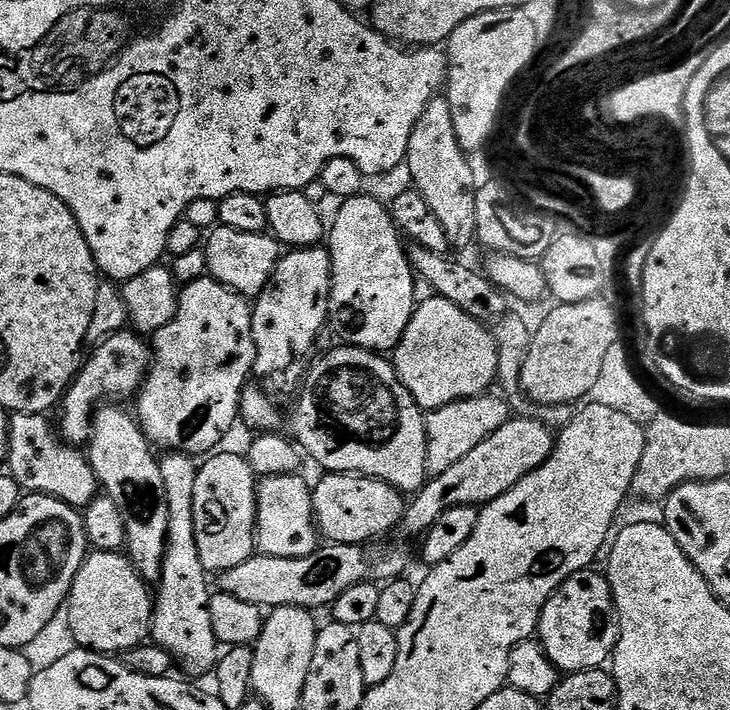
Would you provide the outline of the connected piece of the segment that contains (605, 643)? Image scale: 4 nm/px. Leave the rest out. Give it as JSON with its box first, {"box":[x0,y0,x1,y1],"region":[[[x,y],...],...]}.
{"box":[538,570,620,673],"region":[[[585,570],[566,578],[562,586],[546,602],[540,615],[538,639],[544,653],[554,662],[561,673],[585,672],[591,668],[604,668],[611,661],[612,652],[620,637],[620,620],[616,616],[616,603],[612,597],[612,587],[608,584],[607,575],[596,573],[596,570]]]}

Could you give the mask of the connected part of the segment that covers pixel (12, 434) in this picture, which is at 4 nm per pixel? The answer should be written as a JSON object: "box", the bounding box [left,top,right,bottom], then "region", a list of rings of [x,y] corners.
{"box":[7,412,98,510],"region":[[[17,412],[9,419],[7,475],[13,476],[25,493],[40,492],[83,510],[98,495],[98,481],[92,463],[83,451],[61,439],[53,421],[51,424],[48,418],[38,412]]]}

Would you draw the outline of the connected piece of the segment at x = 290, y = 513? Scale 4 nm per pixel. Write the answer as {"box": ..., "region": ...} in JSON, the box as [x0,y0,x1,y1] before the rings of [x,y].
{"box":[256,475,322,558],"region":[[[303,475],[266,476],[256,485],[256,546],[261,556],[274,558],[306,558],[314,554],[322,537],[316,526],[312,505],[312,488],[303,480]]]}

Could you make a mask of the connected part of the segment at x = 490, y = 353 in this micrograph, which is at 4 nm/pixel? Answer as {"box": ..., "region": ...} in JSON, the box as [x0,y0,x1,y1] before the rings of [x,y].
{"box":[390,294,498,410],"region":[[[432,294],[429,300],[421,299],[416,306],[416,313],[410,318],[402,338],[396,343],[390,359],[402,386],[410,390],[414,402],[422,410],[431,410],[450,406],[450,402],[458,402],[466,398],[485,395],[491,384],[495,385],[498,380],[498,350],[496,349],[496,337],[491,331],[488,332],[481,321],[470,318],[454,302],[446,298]]]}

